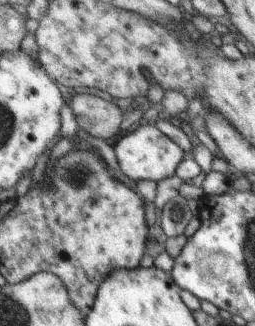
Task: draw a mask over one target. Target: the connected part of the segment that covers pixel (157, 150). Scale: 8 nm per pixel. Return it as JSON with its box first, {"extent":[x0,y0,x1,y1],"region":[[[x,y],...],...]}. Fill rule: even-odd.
{"extent":[114,123,186,182],"region":[[[154,123],[140,126],[136,131],[124,135],[114,146],[120,169],[130,179],[138,182],[149,179],[159,182],[176,173],[178,164],[186,157],[185,151],[173,139],[166,137]]]}

